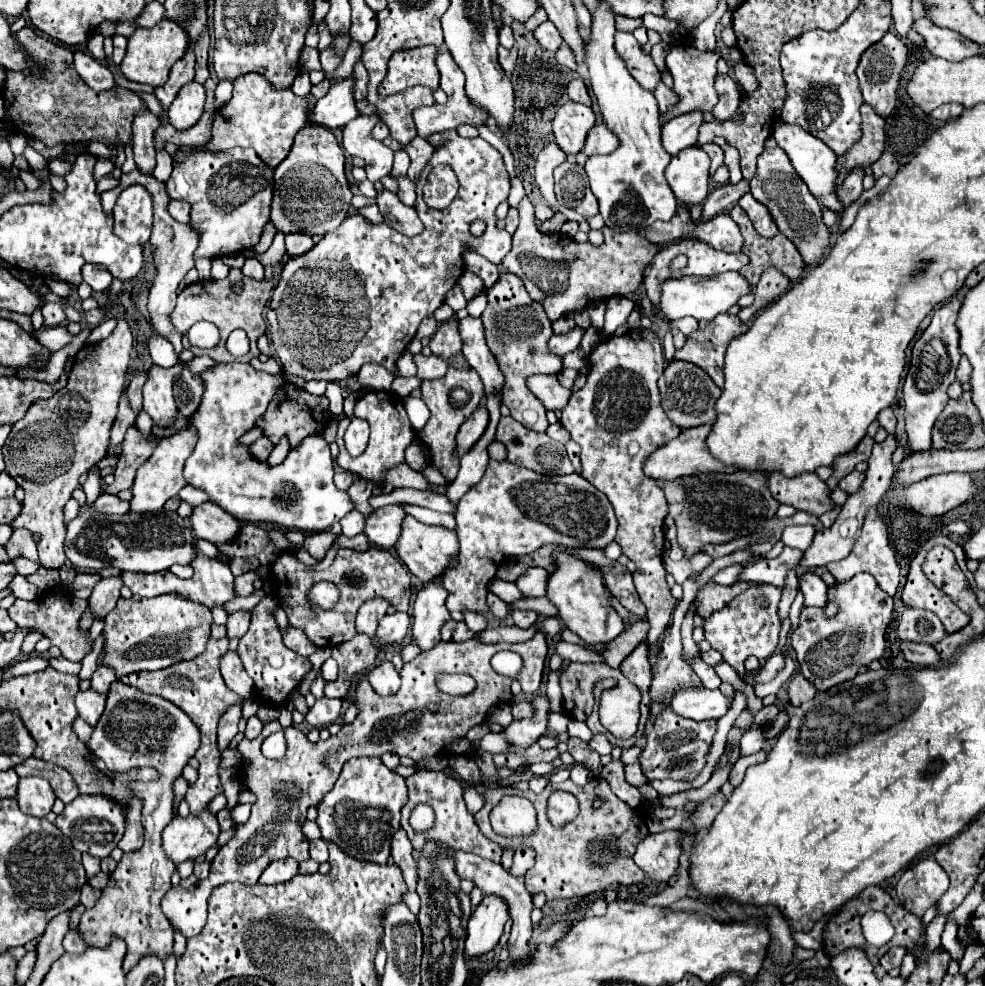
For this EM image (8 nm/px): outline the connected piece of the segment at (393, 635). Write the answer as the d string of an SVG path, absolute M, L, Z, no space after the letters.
M388 613L378 625L378 639L382 643L400 643L410 631L410 615L408 613Z

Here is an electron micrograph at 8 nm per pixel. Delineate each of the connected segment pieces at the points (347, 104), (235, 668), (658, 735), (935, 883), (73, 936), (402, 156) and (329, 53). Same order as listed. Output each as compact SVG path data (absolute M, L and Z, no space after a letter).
M354 75L332 81L330 91L318 99L312 111L312 123L324 125L328 129L344 127L348 121L356 119L360 113L354 101Z
M228 651L228 653L220 659L220 671L222 671L222 677L224 677L228 689L232 689L236 695L244 699L254 697L254 681L250 679L248 673L244 671L238 653Z
M660 715L646 735L646 747L640 755L642 771L648 781L654 779L674 779L674 781L694 781L706 767L706 755L712 747L716 735L716 719L710 721L688 721L676 715Z
M930 857L922 859L914 867L906 869L896 885L896 895L904 909L922 917L942 893L946 893L950 881L946 871Z
M74 927L74 929L68 929L68 933L66 933L66 937L64 937L64 951L68 951L68 953L84 953L88 949L88 943L84 941L84 933L78 929L78 927Z
M398 149L396 151L396 157L394 157L394 169L392 169L392 177L406 177L406 171L410 167L410 157L404 149Z
M332 45L326 47L326 49L320 53L320 63L322 63L324 73L334 73L334 69L342 63L342 59L344 59L344 57L340 57L340 55L332 49Z

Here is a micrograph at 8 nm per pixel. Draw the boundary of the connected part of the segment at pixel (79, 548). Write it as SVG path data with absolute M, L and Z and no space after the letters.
M160 509L156 513L124 513L102 515L88 511L68 523L66 557L78 571L98 571L104 567L118 567L122 571L156 573L170 569L174 563L192 565L196 551L192 549L190 527L176 511Z

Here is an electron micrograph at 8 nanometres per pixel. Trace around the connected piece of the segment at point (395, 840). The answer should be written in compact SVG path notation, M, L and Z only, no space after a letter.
M398 829L392 837L392 857L396 861L396 865L402 869L408 891L416 891L418 885L418 861L412 855L412 843L406 837L404 829Z

